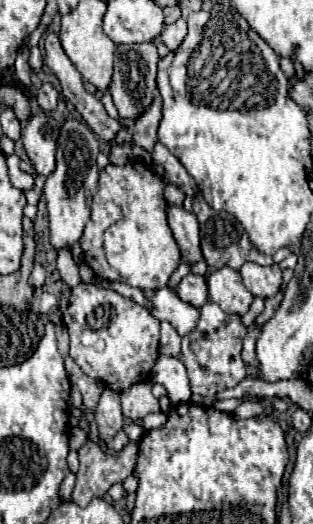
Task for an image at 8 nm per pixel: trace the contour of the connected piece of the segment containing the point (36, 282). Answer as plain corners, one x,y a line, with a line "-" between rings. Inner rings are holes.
36,262
36,264
34,264
34,270
32,270
32,274
30,274
30,280
28,280
30,286
36,288
36,290
42,288
42,286
44,286
44,278
46,278
46,270
44,270
44,266
42,266
40,262

